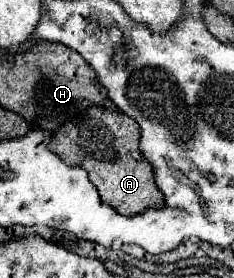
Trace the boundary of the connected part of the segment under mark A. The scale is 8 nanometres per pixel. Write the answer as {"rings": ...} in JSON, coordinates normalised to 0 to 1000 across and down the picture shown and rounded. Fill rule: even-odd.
{"rings":[[[376,381],[342,424],[265,446],[231,475],[214,540],[239,547],[291,597],[359,604],[385,655],[419,676],[444,734],[530,777],[564,777],[641,741],[684,748],[701,734],[692,691],[650,633],[650,597],[590,540],[590,504],[598,460],[556,417],[453,381]]]}

